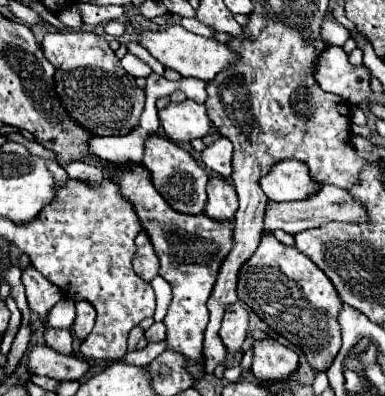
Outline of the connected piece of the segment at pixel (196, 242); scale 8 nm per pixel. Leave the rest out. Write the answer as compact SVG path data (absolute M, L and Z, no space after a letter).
M128 164L128 168L114 172L112 180L118 180L118 184L122 184L122 192L134 204L134 210L142 220L142 228L148 232L150 240L154 240L154 250L158 252L160 258L160 276L166 282L170 282L174 292L174 298L168 306L168 314L164 318L164 324L168 328L166 332L168 350L180 352L186 358L188 370L194 376L194 380L200 380L204 378L204 366L200 362L204 358L202 344L204 344L204 330L208 324L206 300L210 296L210 288L214 286L214 276L222 260L226 258L226 252L230 252L230 236L234 226L218 224L216 220L210 220L208 216L202 214L192 216L176 212L156 192L148 170L138 164Z

